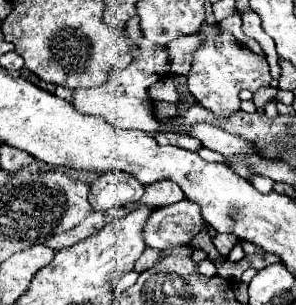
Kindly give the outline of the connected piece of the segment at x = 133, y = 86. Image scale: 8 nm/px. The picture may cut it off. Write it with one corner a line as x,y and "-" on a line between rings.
156,45
146,47
140,61
132,61
126,69
112,73
110,79
106,81
106,85
96,87
96,89
78,89
78,91
74,91
74,101
72,103
82,113
100,115
114,127
154,133
154,131
160,129
160,125
158,125
158,119
154,117
154,109
152,109
152,103
150,103
150,97
148,97
148,87
168,73
168,63
166,61
168,61
168,55
166,55
164,47
162,49
158,49

